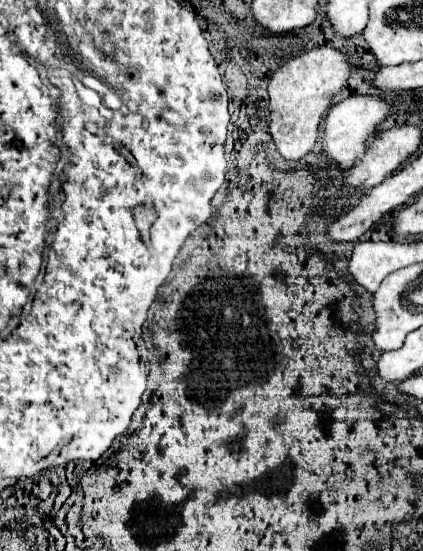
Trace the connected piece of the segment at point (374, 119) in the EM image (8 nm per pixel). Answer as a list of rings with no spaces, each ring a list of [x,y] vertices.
[[[349,96],[347,100],[335,104],[329,110],[329,116],[325,120],[321,150],[339,168],[351,168],[357,160],[363,158],[369,142],[379,132],[381,122],[385,122],[391,114],[393,114],[393,104],[391,104],[391,100],[387,100],[383,96]]]

